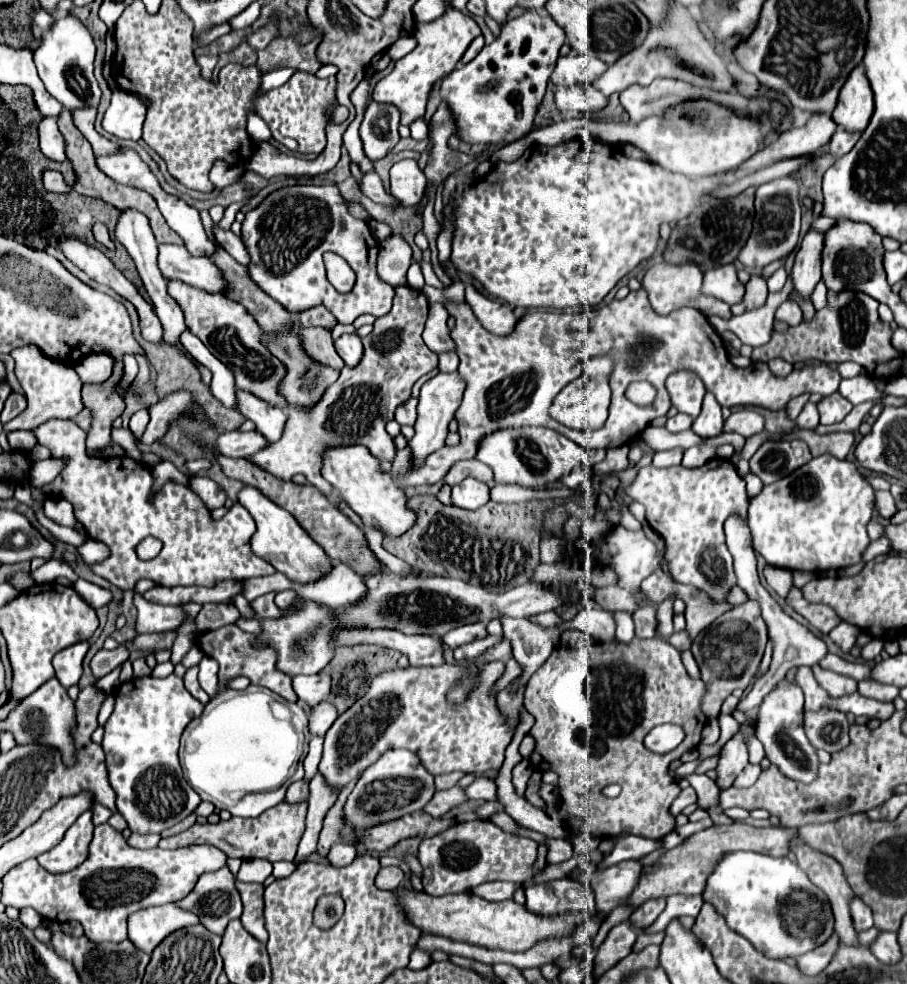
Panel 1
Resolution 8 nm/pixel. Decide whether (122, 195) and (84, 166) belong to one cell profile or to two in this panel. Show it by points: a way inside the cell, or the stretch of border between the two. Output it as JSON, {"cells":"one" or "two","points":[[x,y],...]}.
{"cells":"one","points":[[98,185]]}

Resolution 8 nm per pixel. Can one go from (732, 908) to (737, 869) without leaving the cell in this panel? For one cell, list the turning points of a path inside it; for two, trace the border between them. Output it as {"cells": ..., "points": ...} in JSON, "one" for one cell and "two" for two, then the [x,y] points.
{"cells":"one","points":[[733,889]]}

